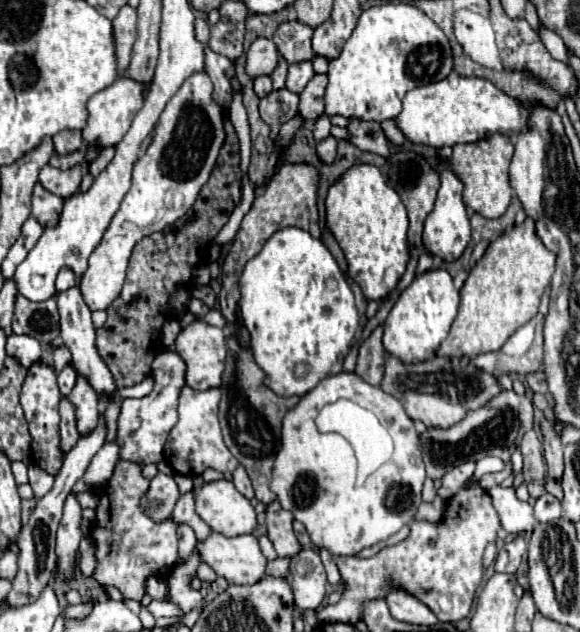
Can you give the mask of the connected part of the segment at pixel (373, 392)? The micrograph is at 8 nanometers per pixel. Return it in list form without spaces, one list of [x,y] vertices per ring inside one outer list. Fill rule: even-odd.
[[[340,372],[320,380],[318,386],[306,392],[300,402],[286,412],[282,448],[274,462],[270,486],[278,494],[282,508],[292,510],[294,518],[306,526],[314,546],[326,548],[334,556],[354,556],[368,546],[388,540],[414,518],[422,502],[424,480],[426,472],[418,446],[418,432],[404,406],[382,388],[364,382],[356,372]],[[338,398],[350,398],[362,408],[372,410],[394,440],[394,456],[370,474],[362,488],[354,486],[356,466],[344,462],[346,438],[334,432],[322,434],[314,424],[320,408]]]

